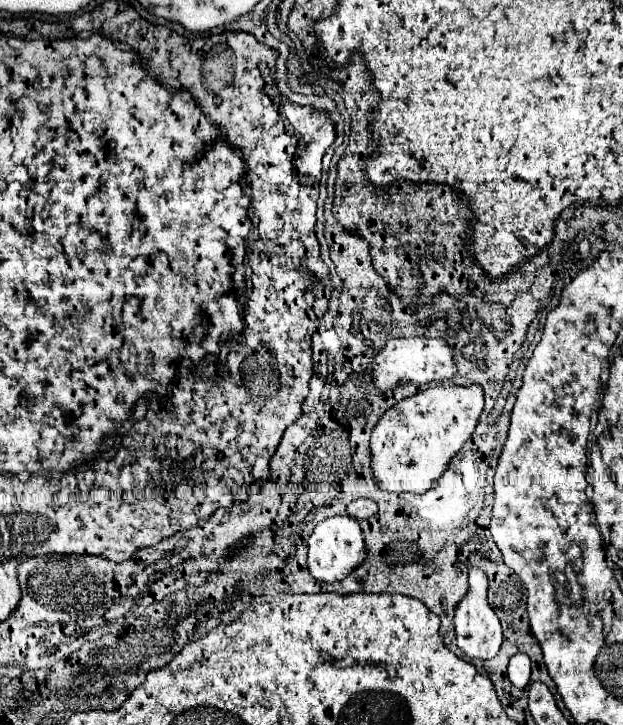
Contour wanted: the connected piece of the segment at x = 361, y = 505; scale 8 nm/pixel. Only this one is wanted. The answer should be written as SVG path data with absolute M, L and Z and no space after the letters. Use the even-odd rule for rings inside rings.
M358 498L348 504L350 516L332 516L320 522L308 538L308 568L310 574L322 582L338 582L346 578L364 560L364 538L358 520L376 514L376 502L370 498ZM354 516L354 518L352 518Z

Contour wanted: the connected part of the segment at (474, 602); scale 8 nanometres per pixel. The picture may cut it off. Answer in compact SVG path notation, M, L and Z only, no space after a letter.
M478 568L470 570L470 586L464 596L464 600L456 606L454 610L454 628L456 628L456 644L458 648L468 656L468 658L478 658L478 660L490 660L498 654L500 644L502 644L502 628L496 612L490 608L486 600L486 588L488 580L486 574Z

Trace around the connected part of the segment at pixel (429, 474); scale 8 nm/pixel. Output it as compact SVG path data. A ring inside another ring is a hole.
M432 384L410 398L402 398L386 410L374 426L370 440L370 468L378 488L386 488L386 492L396 494L424 494L432 482L442 476L450 458L472 436L482 408L484 394L476 384L466 388Z

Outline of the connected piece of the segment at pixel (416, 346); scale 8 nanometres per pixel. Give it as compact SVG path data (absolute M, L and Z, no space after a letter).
M396 338L394 342L388 342L384 348L377 352L374 362L372 362L371 376L376 388L381 392L387 389L396 388L402 382L414 382L415 385L428 384L428 382L440 382L440 380L450 380L458 372L452 348L440 340L440 338L410 338L402 340Z

